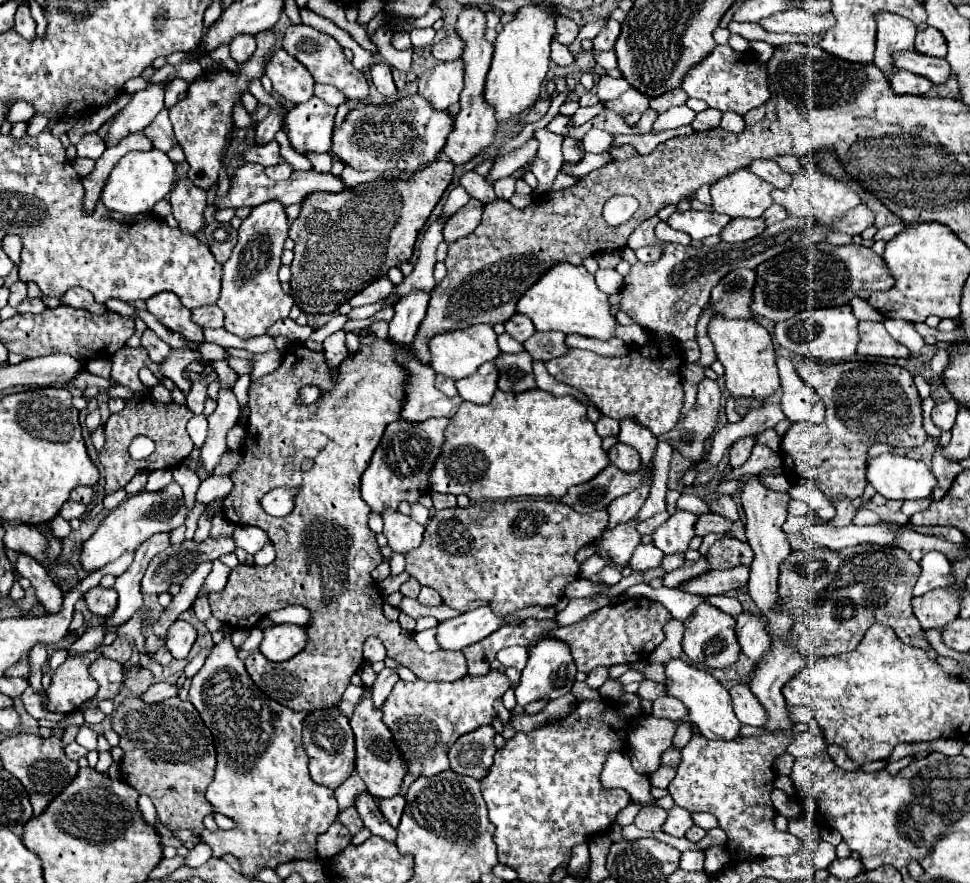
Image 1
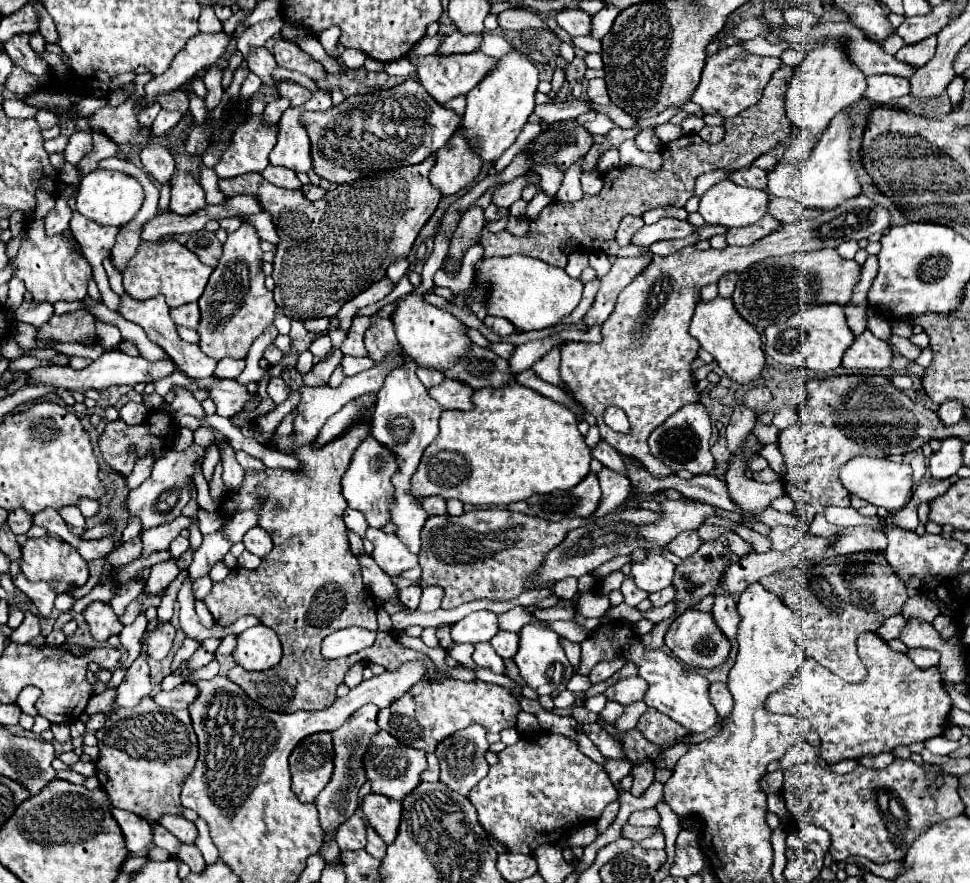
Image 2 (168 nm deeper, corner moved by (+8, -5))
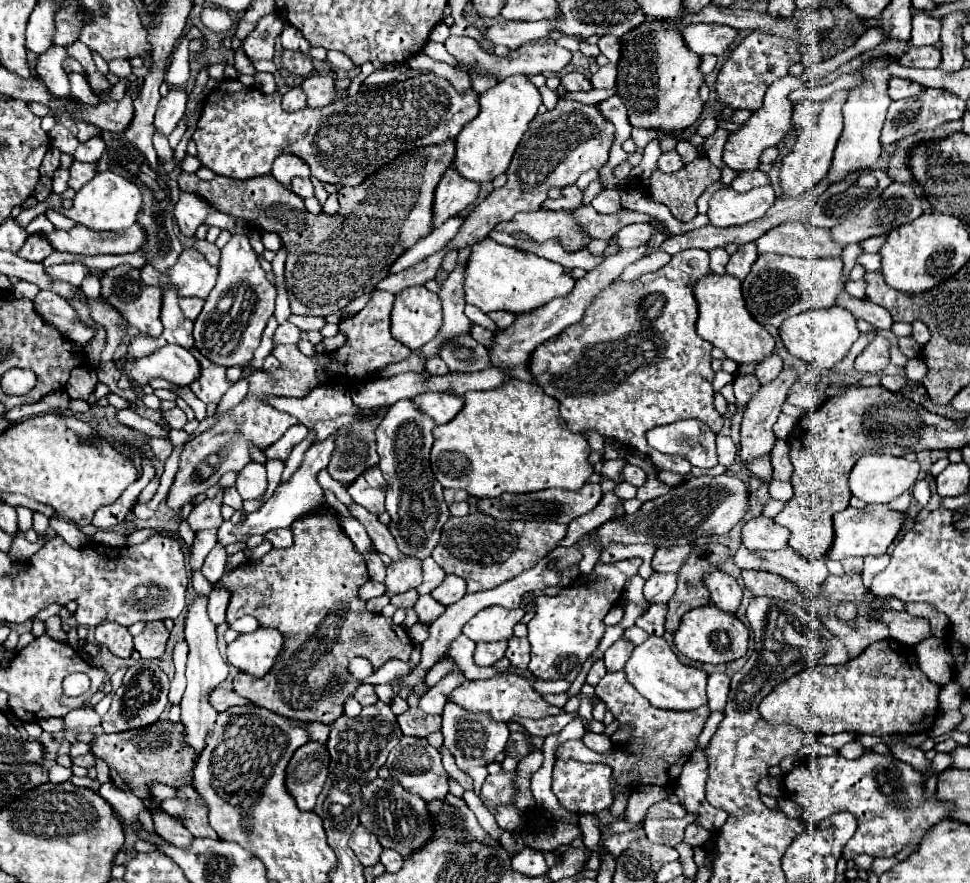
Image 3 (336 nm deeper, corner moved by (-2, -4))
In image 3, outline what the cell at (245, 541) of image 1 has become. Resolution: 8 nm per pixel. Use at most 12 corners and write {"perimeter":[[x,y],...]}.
{"perimeter":[[278,529],[264,535],[276,549],[294,543],[290,529]]}

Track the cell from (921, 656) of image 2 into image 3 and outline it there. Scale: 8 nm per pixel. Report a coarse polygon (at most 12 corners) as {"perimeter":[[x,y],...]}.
{"perimeter":[[944,639],[914,647],[920,669],[940,687],[952,681],[954,663]]}

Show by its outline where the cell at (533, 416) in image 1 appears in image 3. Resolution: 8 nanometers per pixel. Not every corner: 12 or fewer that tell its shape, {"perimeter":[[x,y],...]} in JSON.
{"perimeter":[[510,379],[434,427],[442,487],[578,491],[590,445]]}

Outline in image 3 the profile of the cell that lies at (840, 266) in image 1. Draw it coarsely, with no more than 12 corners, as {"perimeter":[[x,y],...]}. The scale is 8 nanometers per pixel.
{"perimeter":[[766,253],[742,281],[750,315],[780,327],[836,305],[842,259]]}

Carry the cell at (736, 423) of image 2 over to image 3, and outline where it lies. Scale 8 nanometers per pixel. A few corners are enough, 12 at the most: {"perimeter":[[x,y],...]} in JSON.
{"perimeter":[[738,373],[736,403],[746,405],[758,391],[756,375]]}

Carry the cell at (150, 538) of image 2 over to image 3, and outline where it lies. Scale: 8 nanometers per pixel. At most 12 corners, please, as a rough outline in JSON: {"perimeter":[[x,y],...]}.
{"perimeter":[[222,495],[200,501],[188,523],[194,531],[222,523]]}

